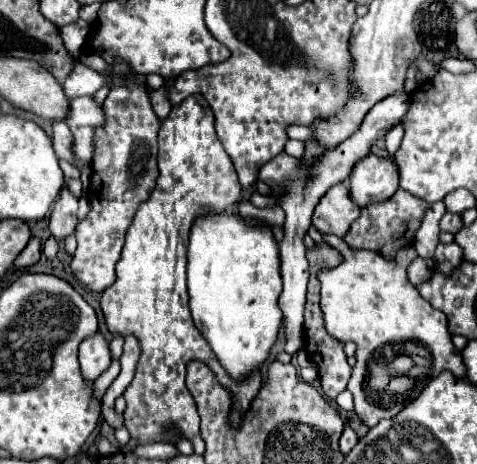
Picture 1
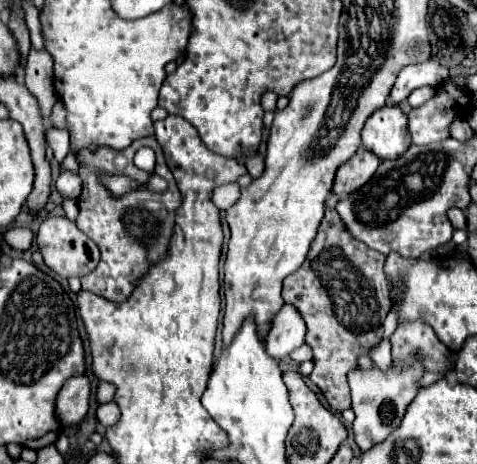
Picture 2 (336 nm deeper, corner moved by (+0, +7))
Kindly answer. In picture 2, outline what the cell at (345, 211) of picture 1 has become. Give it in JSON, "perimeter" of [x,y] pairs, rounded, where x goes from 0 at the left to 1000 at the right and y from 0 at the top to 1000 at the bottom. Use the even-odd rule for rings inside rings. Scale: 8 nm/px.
{"perimeter":[[[753,321],[723,356],[715,356],[715,364],[706,364],[706,390],[698,390],[694,412],[702,420],[732,420],[757,407],[757,399],[765,399],[782,381],[790,356],[795,356],[790,338],[782,338],[765,321]]]}

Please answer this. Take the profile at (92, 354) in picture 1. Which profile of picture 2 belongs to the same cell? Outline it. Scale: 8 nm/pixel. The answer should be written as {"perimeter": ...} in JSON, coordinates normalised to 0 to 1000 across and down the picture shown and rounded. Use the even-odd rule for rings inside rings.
{"perimeter":[[[157,808],[132,830],[115,873],[119,899],[132,912],[132,920],[157,916],[182,894],[187,851],[191,851],[191,821],[182,808]]]}

